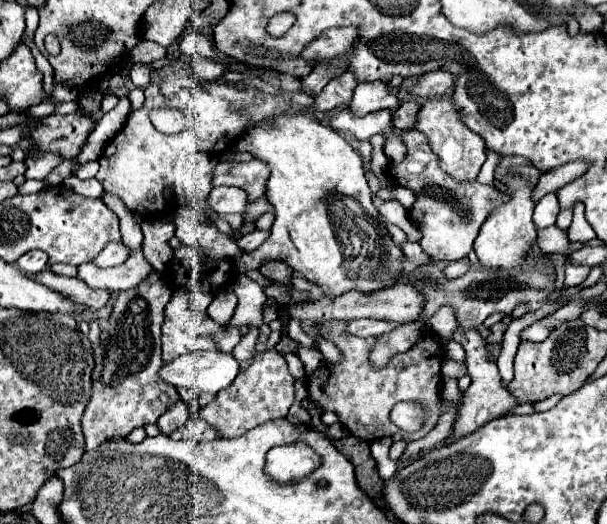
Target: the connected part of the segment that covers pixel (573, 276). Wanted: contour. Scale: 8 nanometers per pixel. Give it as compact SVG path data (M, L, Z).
M565 260L565 286L579 286L589 276L589 272L591 272L589 266L577 266Z

